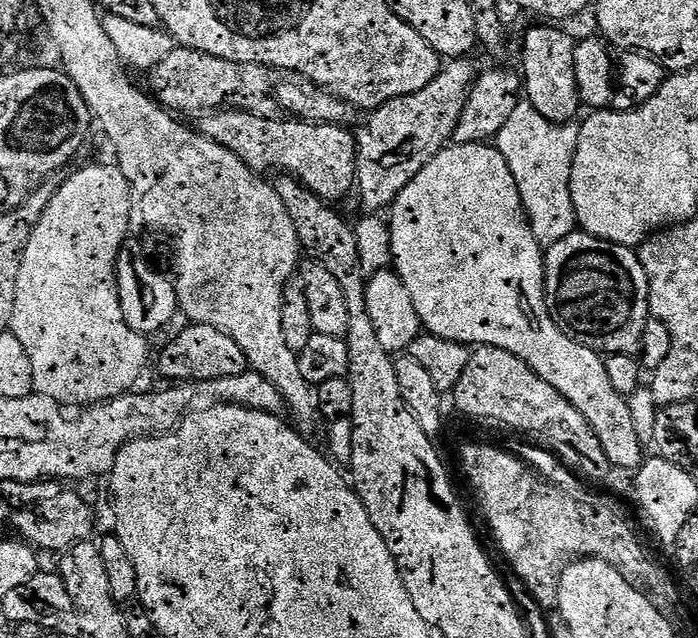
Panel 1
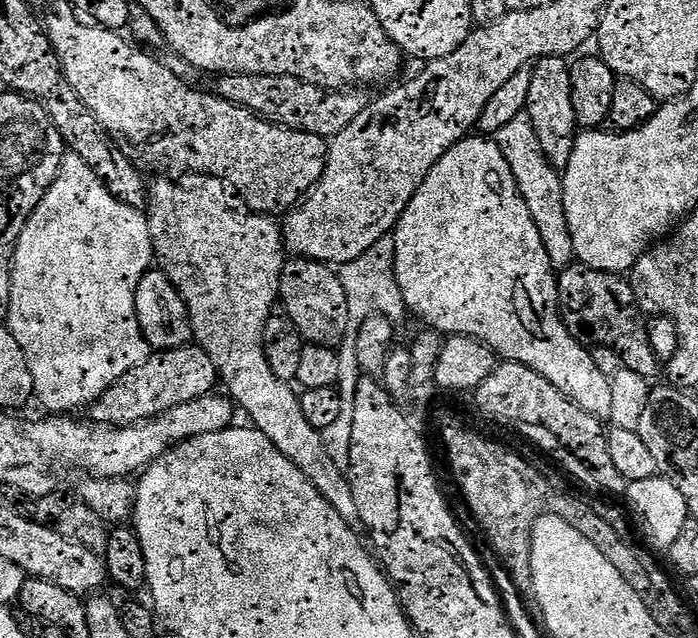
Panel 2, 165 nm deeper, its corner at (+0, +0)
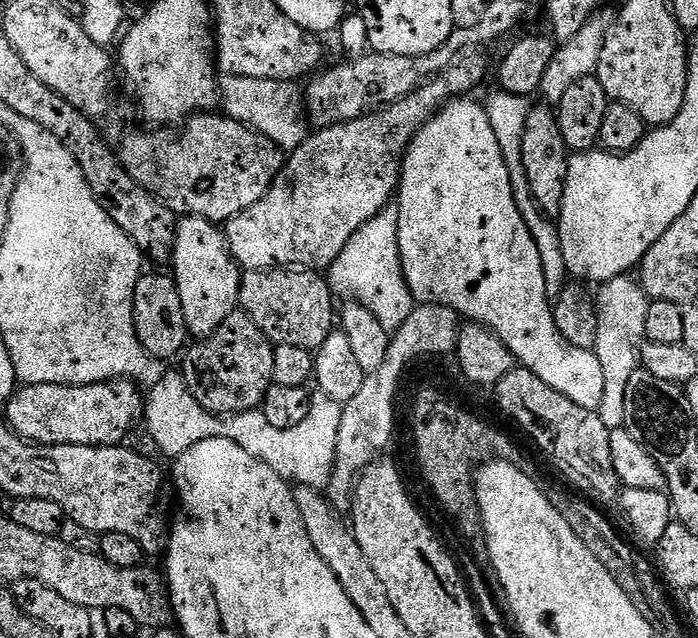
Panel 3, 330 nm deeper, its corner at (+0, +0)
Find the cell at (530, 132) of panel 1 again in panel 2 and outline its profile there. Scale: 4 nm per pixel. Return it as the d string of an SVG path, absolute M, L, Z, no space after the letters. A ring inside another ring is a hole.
M527 110L518 114L518 118L513 118L507 126L502 126L500 132L495 133L494 139L502 150L502 154L506 154L506 162L510 162L510 170L518 182L518 190L522 194L526 206L530 206L530 218L534 218L534 226L538 226L538 234L542 234L542 246L546 246L546 254L550 254L553 269L567 268L569 264L573 263L576 251L574 250L574 242L570 238L570 226L566 222L564 181L561 173L546 158L546 154L542 150L542 142L538 142L538 134L534 134L532 115Z

